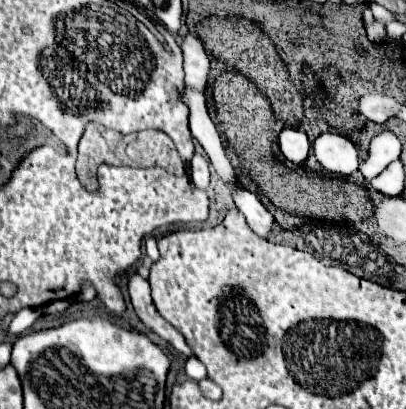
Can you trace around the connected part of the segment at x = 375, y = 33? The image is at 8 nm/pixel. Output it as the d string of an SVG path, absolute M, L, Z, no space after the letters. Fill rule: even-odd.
M374 21L372 25L366 25L366 31L368 31L368 39L374 41L374 43L380 43L384 37L386 37L386 31L384 31L384 25Z

